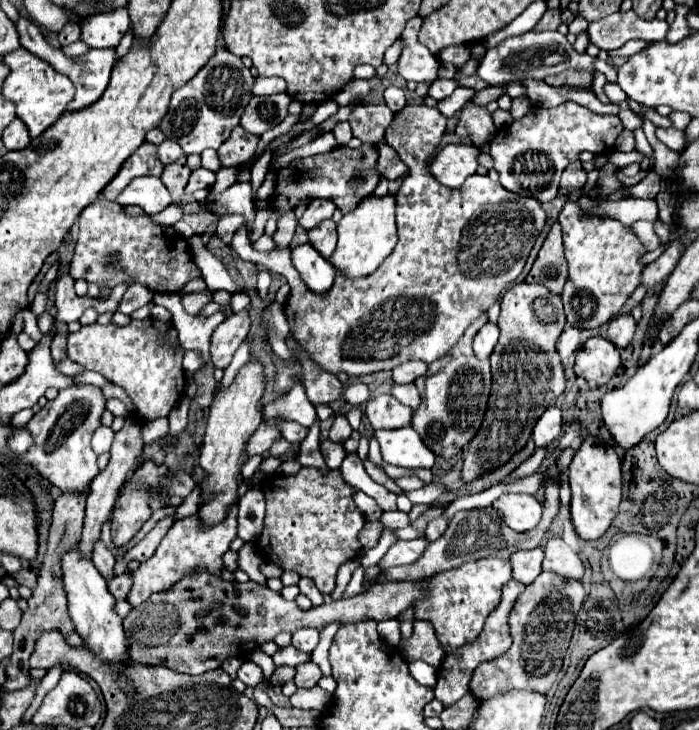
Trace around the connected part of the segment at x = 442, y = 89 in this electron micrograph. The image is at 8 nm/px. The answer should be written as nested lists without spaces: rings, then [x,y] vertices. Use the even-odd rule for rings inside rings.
[[[437,78],[437,80],[431,84],[431,88],[429,88],[429,96],[433,96],[435,100],[443,100],[443,98],[451,96],[455,88],[457,88],[457,82],[455,82],[455,80]]]

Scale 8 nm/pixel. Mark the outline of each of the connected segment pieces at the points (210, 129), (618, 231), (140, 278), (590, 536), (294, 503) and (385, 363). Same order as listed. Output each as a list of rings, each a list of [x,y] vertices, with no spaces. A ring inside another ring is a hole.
[[[219,48],[215,56],[179,90],[173,92],[171,106],[159,122],[165,138],[177,142],[185,154],[201,154],[205,148],[217,150],[239,124],[241,112],[253,98],[253,74],[243,66],[241,58],[227,48]]]
[[[567,202],[559,212],[559,224],[563,226],[563,246],[569,264],[569,278],[561,292],[567,326],[595,330],[609,322],[609,318],[615,318],[629,294],[641,284],[645,268],[641,256],[647,250],[629,226],[611,216],[589,214],[573,202]]]
[[[95,200],[91,206],[87,206],[81,212],[81,216],[77,218],[77,224],[79,224],[79,238],[77,238],[75,254],[71,260],[73,278],[83,278],[89,284],[107,286],[107,288],[115,288],[121,282],[137,282],[137,284],[145,284],[149,290],[161,292],[161,294],[181,292],[181,288],[187,282],[191,282],[193,278],[201,278],[201,270],[193,262],[191,248],[189,248],[189,276],[187,276],[187,242],[175,228],[159,226],[143,214],[127,216],[117,202]]]
[[[593,436],[585,438],[569,466],[571,516],[581,540],[599,540],[611,526],[621,502],[621,460],[611,446],[601,446]]]
[[[313,466],[301,468],[295,476],[273,474],[261,482],[261,490],[267,500],[265,528],[261,534],[263,558],[281,566],[283,570],[293,570],[299,576],[311,578],[323,594],[331,594],[335,588],[335,576],[337,576],[339,566],[345,564],[347,560],[357,558],[357,554],[361,552],[357,534],[365,524],[365,516],[353,502],[353,494],[357,490],[343,480],[339,468],[323,474],[319,468],[313,468]]]
[[[413,104],[397,112],[387,128],[387,144],[411,172],[395,196],[399,242],[375,274],[347,280],[337,272],[331,294],[319,298],[303,286],[289,250],[257,252],[247,242],[245,230],[239,230],[231,242],[239,258],[261,264],[269,272],[279,272],[287,278],[291,296],[285,306],[285,316],[291,326],[291,336],[327,372],[361,376],[393,370],[409,360],[431,364],[443,358],[467,326],[489,310],[501,292],[515,282],[545,226],[541,202],[513,194],[489,176],[473,174],[461,188],[447,188],[425,172],[433,146],[439,146],[443,138],[445,122],[447,118],[437,108]]]

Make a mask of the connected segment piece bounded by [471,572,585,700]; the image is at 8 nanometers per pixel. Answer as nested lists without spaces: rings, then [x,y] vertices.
[[[541,572],[535,582],[531,582],[525,592],[517,598],[515,610],[511,612],[511,648],[495,658],[495,662],[483,662],[475,668],[471,678],[471,692],[481,698],[491,698],[491,694],[509,688],[525,688],[539,690],[547,694],[547,690],[557,682],[563,656],[571,640],[575,616],[585,600],[585,588],[581,580],[561,578],[553,572]]]

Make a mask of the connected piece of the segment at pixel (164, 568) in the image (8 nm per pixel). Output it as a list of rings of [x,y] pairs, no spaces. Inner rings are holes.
[[[237,502],[227,510],[225,520],[211,528],[203,528],[203,524],[199,522],[199,514],[177,520],[173,528],[161,540],[153,558],[141,562],[139,568],[133,570],[133,586],[127,594],[127,602],[131,606],[139,606],[147,602],[151,594],[171,590],[177,582],[181,582],[185,576],[191,576],[191,574],[209,572],[209,574],[221,576],[221,570],[225,568],[223,554],[229,550],[235,538],[237,538]]]

